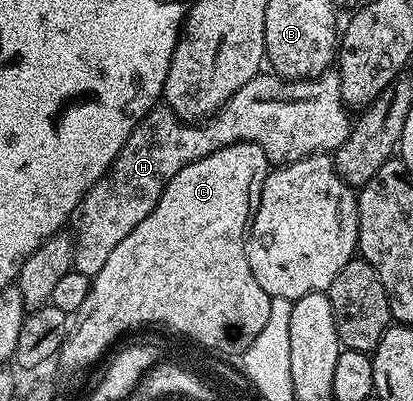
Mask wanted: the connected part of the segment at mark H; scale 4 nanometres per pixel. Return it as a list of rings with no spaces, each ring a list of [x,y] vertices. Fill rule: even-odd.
[[[262,71],[243,83],[243,87],[231,95],[228,103],[204,123],[182,121],[168,105],[154,105],[153,110],[133,128],[109,170],[90,187],[89,194],[81,202],[81,226],[75,232],[73,242],[73,269],[93,278],[103,268],[103,263],[107,263],[107,255],[115,251],[117,244],[127,239],[127,235],[131,235],[131,231],[135,231],[135,227],[139,227],[139,223],[143,223],[143,219],[155,211],[155,203],[159,203],[159,195],[163,195],[167,183],[171,183],[171,179],[175,179],[183,167],[211,155],[211,151],[219,151],[231,143],[250,141],[263,147],[267,159],[274,166],[289,165],[313,153],[338,149],[347,139],[351,128],[348,112],[350,110],[341,97],[341,74],[336,71],[326,71],[320,77],[310,77],[308,81],[291,81],[272,72]]]

